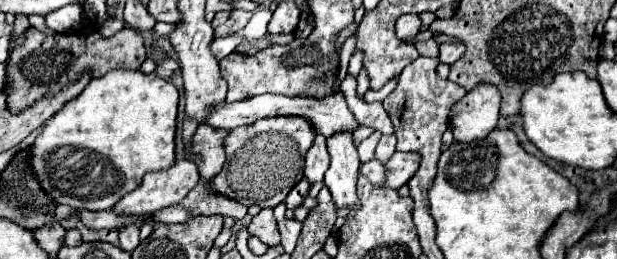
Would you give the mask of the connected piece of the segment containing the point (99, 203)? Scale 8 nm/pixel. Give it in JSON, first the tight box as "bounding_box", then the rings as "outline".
{"bounding_box":[29,70,177,210],"outline":[[[113,70],[101,78],[93,78],[75,100],[65,102],[65,106],[45,122],[39,136],[29,146],[29,164],[41,188],[57,204],[67,204],[75,210],[113,208],[115,202],[141,184],[147,172],[167,170],[175,164],[177,98],[177,88],[157,74]]]}

